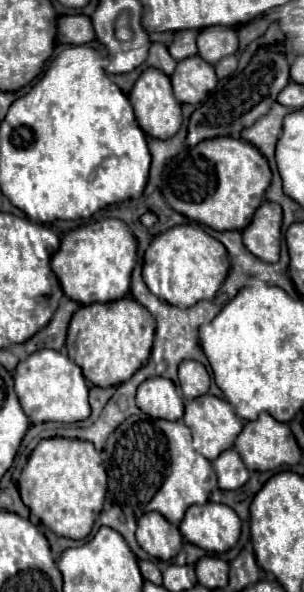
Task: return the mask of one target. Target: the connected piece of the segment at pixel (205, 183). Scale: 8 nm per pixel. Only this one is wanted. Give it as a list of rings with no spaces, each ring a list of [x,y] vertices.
[[[209,138],[189,148],[187,156],[173,158],[163,170],[163,198],[167,204],[213,230],[243,230],[271,182],[271,170],[265,156],[241,138]]]

